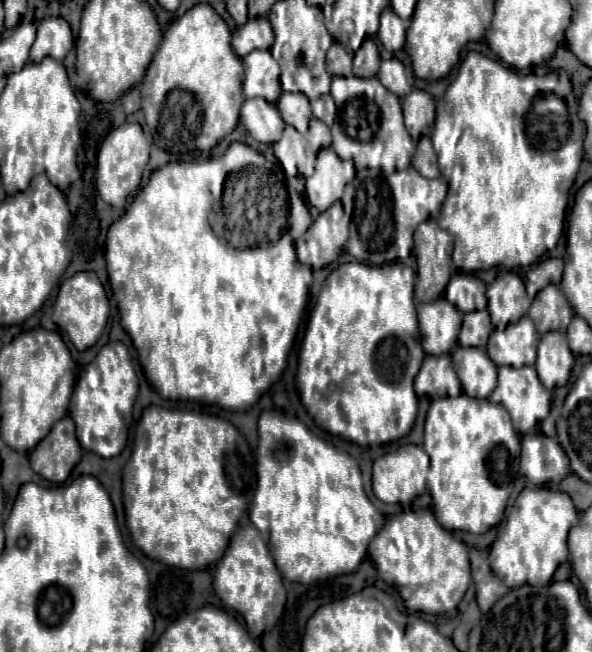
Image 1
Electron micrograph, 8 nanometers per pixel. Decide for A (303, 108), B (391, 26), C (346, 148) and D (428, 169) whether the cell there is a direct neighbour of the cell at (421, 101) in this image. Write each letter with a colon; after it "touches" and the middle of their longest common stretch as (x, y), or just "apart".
A: apart
B: apart
C: touches (401, 106)
D: touches (421, 137)

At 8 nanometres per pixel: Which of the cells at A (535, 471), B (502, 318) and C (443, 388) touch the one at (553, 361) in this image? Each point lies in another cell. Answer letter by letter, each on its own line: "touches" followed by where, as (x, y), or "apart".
A: apart
B: apart
C: apart

